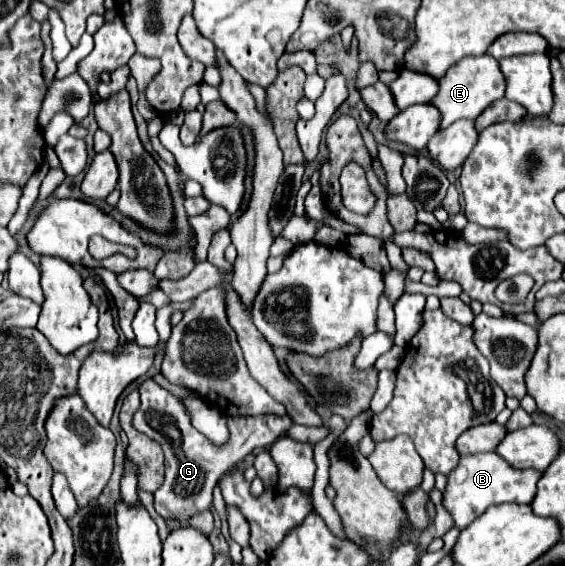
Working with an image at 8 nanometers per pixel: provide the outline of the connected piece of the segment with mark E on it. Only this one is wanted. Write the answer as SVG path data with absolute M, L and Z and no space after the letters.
M483 54L483 56L463 58L461 62L457 62L457 66L449 68L447 74L439 80L439 92L431 100L431 104L437 106L439 112L443 114L441 128L447 128L461 118L475 120L491 102L501 100L503 96L505 96L505 76L499 68L499 62L493 56Z

